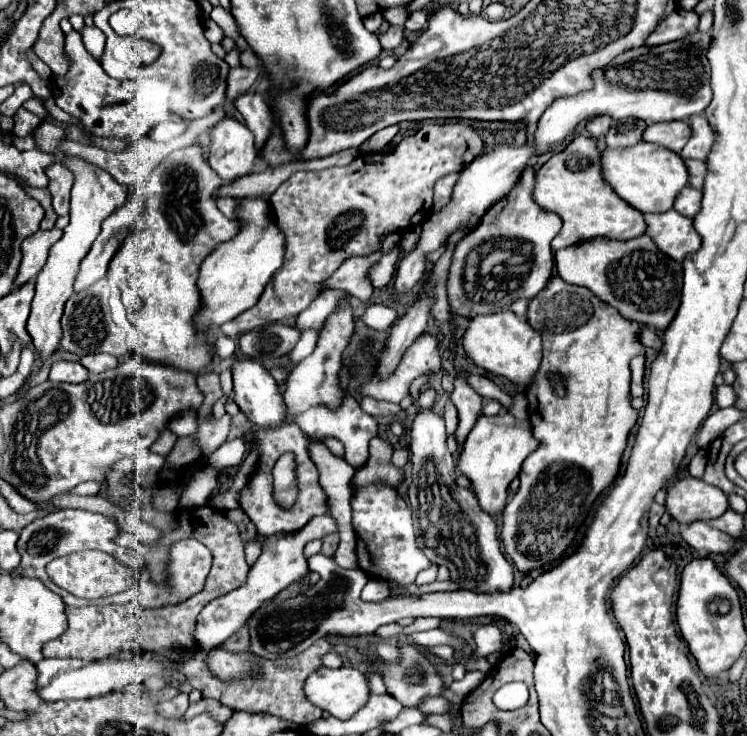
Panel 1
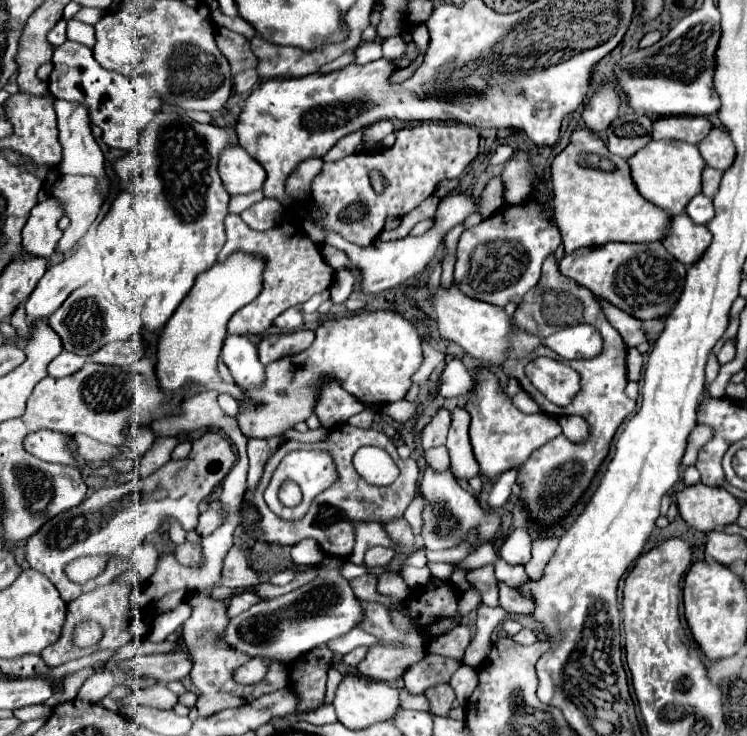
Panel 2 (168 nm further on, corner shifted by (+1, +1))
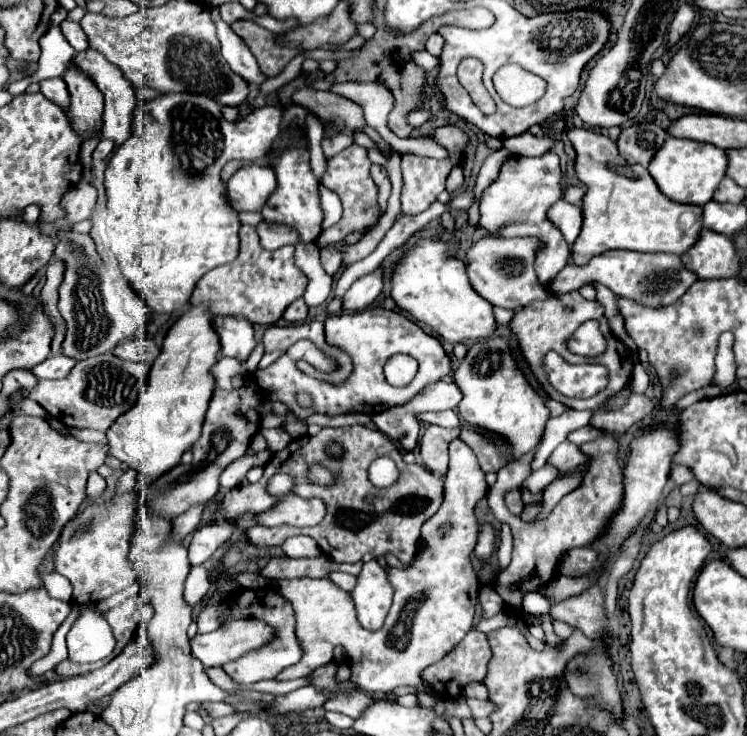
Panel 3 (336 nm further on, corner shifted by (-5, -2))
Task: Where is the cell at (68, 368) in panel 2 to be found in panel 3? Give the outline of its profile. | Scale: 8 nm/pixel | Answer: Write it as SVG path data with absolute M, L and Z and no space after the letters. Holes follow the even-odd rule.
M51 355L47 357L43 363L33 367L33 373L37 375L37 379L63 379L71 373L71 369L77 365L75 359L69 359L67 355Z

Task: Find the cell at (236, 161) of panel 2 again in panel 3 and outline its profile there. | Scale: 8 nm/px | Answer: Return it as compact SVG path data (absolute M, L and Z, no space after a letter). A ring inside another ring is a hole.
M245 165L227 183L229 201L235 211L261 211L277 187L275 171L263 165Z

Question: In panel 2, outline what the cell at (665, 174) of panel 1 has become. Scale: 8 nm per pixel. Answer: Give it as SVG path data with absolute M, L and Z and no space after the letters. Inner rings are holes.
M651 140L647 148L641 148L629 160L629 166L641 196L677 216L683 214L689 200L701 192L701 172L707 164L695 144L675 142L675 140L659 140L659 142Z

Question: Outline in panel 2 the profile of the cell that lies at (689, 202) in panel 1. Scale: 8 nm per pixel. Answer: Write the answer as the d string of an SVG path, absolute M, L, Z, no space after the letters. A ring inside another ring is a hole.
M705 194L695 196L695 200L691 200L691 204L687 204L685 212L689 214L689 218L695 224L707 224L709 220L713 220L715 216L715 208L713 208L713 200L707 198Z

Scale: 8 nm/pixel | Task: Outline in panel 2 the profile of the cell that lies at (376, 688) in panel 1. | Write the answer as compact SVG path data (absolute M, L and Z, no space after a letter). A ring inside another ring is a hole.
M405 688L400 690L400 706L404 709L413 709L430 712L430 704L424 694L409 694Z

